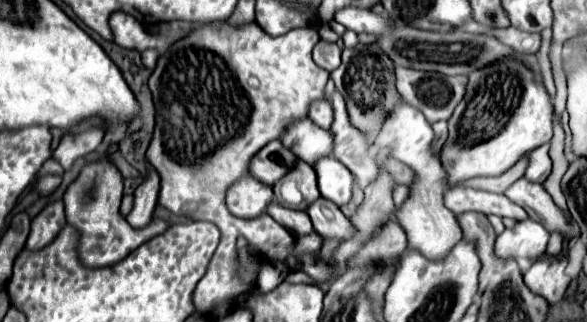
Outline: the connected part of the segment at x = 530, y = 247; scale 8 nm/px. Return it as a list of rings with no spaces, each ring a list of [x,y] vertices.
[[[526,219],[522,223],[516,223],[512,229],[506,229],[494,245],[494,255],[498,259],[540,259],[546,253],[548,243],[546,229],[540,223],[534,223],[532,219]]]

